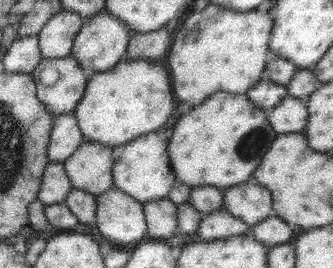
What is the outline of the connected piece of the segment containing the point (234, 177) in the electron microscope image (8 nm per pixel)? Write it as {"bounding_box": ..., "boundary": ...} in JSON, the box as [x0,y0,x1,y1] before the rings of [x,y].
{"bounding_box":[167,92,277,189],"boundary":[[[215,92],[176,122],[167,153],[176,180],[195,186],[219,189],[246,183],[262,156],[277,137],[268,123],[268,111],[257,107],[246,95]]]}

